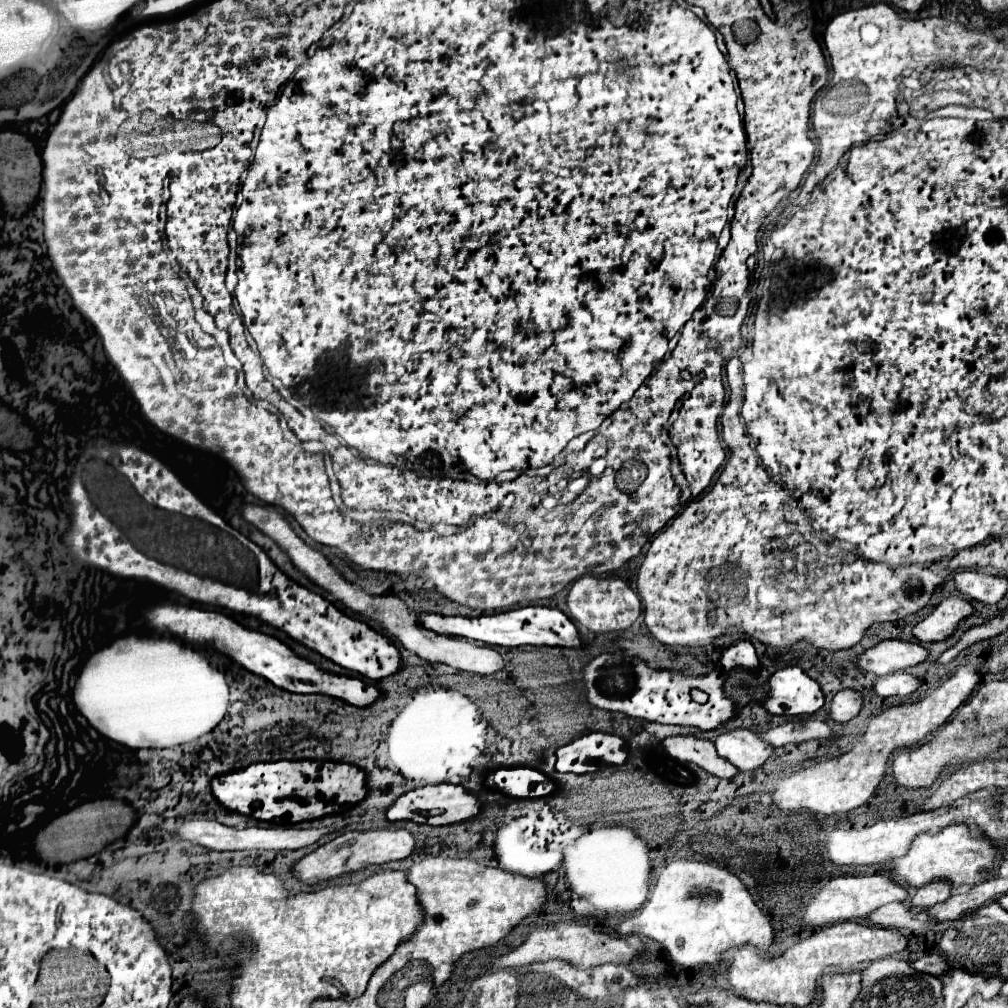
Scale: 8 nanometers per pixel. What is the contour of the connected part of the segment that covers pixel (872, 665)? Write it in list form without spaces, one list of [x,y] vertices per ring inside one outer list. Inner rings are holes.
[[[881,640],[855,658],[855,666],[877,676],[887,676],[907,666],[915,666],[927,658],[927,650],[917,642]]]

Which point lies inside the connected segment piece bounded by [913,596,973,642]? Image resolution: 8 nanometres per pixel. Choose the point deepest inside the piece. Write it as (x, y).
(941, 622)

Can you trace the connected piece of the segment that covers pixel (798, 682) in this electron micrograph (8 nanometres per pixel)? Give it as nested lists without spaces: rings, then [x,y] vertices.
[[[785,666],[769,676],[769,692],[761,700],[771,714],[813,714],[823,706],[823,692],[799,666]]]

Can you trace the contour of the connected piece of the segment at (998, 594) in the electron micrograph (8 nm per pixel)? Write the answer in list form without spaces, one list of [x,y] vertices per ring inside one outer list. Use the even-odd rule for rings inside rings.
[[[965,570],[955,574],[955,586],[959,592],[983,604],[997,604],[1007,592],[1007,578],[991,576],[991,574],[975,572],[975,570]]]

